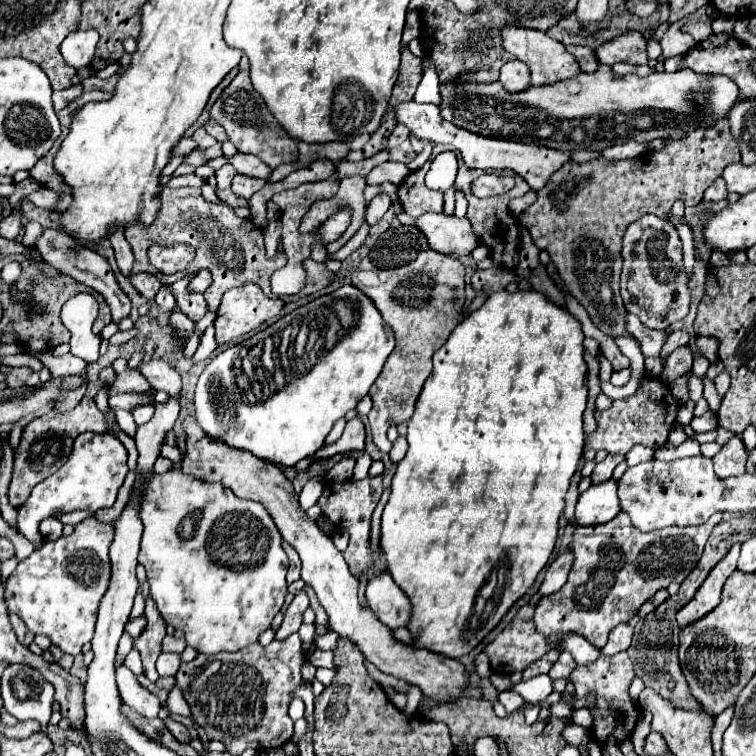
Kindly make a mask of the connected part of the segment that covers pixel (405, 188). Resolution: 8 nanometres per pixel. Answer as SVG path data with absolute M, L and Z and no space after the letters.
M442 144L434 146L428 161L415 172L411 172L398 186L398 198L404 206L404 212L412 218L418 218L426 212L442 212L444 206L444 196L442 192L428 190L424 184L424 176L429 170L429 165L436 157L436 154L443 152L446 147Z

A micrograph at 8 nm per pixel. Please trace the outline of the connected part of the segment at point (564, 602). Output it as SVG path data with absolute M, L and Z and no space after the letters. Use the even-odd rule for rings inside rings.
M620 512L614 520L602 524L602 526L576 526L572 542L568 546L568 550L574 554L574 564L570 568L568 582L558 592L540 598L540 602L536 606L536 614L534 614L536 630L540 634L544 634L546 638L550 638L550 642L554 642L554 644L562 634L578 632L584 638L588 638L594 646L602 648L608 640L610 630L620 622L628 622L628 618L632 618L638 612L638 608L642 606L642 602L652 598L656 594L656 590L666 588L670 582L680 584L690 574L690 570L698 564L698 558L702 556L702 548L708 540L712 528L720 520L722 520L722 512L710 516L708 522L694 526L694 528L668 526L666 530L640 532L638 528L632 526L630 518L626 518L626 514ZM590 576L592 576L592 586L580 588L582 584L586 584L590 580Z

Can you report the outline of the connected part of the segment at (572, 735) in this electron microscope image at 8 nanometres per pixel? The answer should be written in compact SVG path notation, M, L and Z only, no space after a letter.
M574 722L566 724L566 728L562 730L562 736L568 744L576 744L576 746L584 746L584 750L590 754L590 736L588 730L584 726L578 726Z

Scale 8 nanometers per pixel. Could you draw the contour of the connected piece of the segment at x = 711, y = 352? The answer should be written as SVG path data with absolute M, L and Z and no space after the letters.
M698 336L696 338L696 348L698 352L708 358L710 362L718 360L718 340L716 338L706 338L706 336Z

